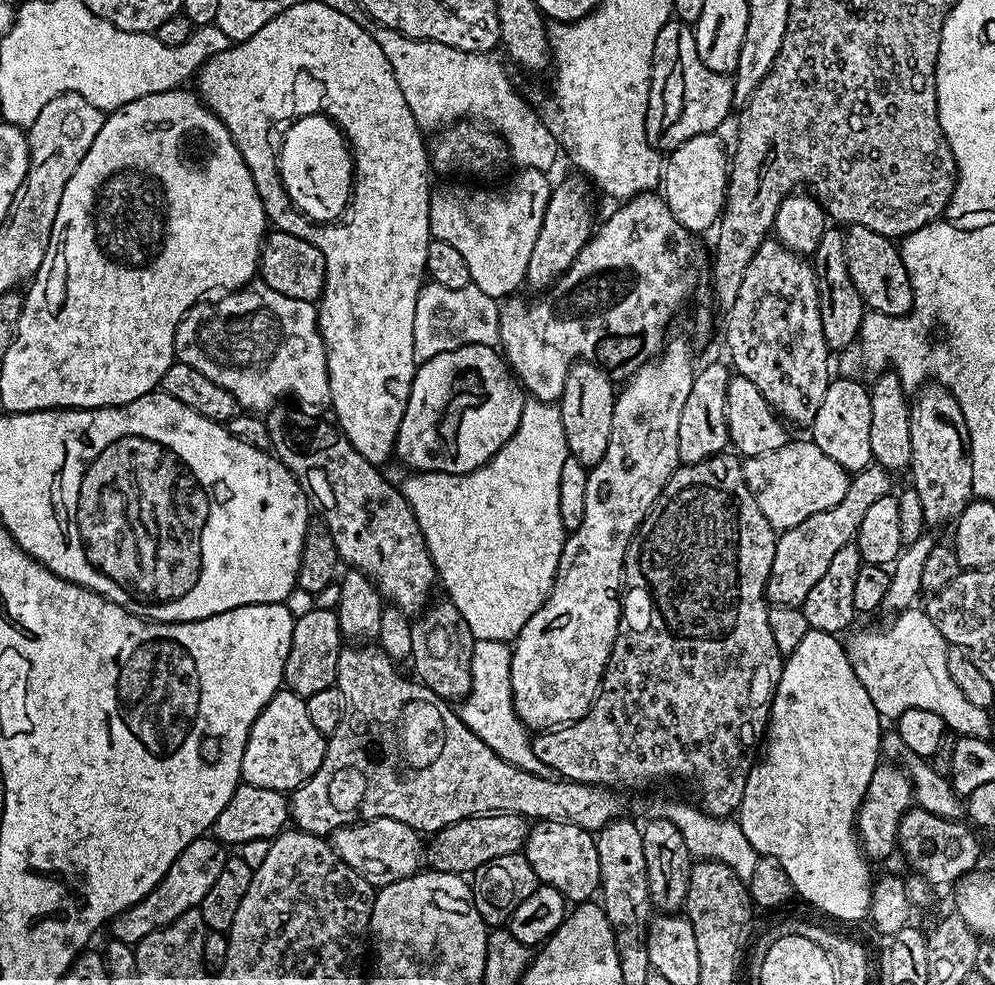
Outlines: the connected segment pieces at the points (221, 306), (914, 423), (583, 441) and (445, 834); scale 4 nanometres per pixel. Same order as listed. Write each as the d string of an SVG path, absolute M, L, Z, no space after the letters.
M253 282L221 296L224 297L213 308L208 302L201 302L180 320L174 334L175 359L186 366L194 366L198 374L206 374L210 382L218 382L222 390L230 390L241 409L252 414L266 414L285 398L301 400L296 402L304 406L327 405L330 382L317 305L311 300L286 298L286 294L270 290L263 282Z
M928 382L919 389L917 400L910 404L910 454L912 467L910 469L911 487L915 488L918 499L922 502L922 514L925 525L948 524L951 525L962 514L962 510L973 499L972 479L972 453L968 443L968 427L962 418L962 410L949 391L946 384Z
M577 362L568 369L568 377L566 378L566 386L562 390L558 401L558 407L562 414L562 430L566 430L566 446L568 447L569 456L578 458L578 462L582 462L582 466L586 469L593 469L596 467L598 462L602 462L602 454L606 454L606 446L610 446L610 430L614 426L614 406L616 405L616 398L618 395L617 389L614 387L612 389L613 377L609 375L605 369L601 368L598 364L593 364L591 362Z
M494 812L490 816L471 816L462 822L454 822L431 837L426 856L437 872L472 874L486 862L502 858L506 854L520 852L528 839L530 824L525 817L509 812Z

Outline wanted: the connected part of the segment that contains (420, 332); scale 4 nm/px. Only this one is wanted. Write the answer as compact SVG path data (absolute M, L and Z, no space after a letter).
M425 283L414 306L414 358L417 365L466 344L495 347L500 341L500 309L495 297L478 290L473 283L462 290Z

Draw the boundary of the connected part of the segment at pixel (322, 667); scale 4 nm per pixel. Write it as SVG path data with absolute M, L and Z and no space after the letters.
M313 606L309 612L301 616L299 613L292 625L290 650L284 655L284 684L287 691L307 698L310 694L318 694L318 690L333 687L341 647L340 623L333 609Z

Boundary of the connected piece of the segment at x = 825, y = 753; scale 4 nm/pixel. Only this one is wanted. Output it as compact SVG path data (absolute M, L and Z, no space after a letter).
M810 630L806 638L802 638L798 650L787 653L782 678L776 687L776 693L772 699L772 712L768 716L768 730L766 733L766 747L762 752L762 759L753 764L750 770L750 778L746 778L746 790L742 794L742 802L738 813L738 827L741 836L760 856L769 856L786 870L786 876L790 878L793 893L801 896L808 904L813 904L820 912L833 916L836 920L860 920L869 915L873 892L874 875L868 867L870 861L864 855L860 846L860 838L856 834L856 815L860 809L862 798L866 794L866 786L870 786L870 778L874 774L876 765L881 763L881 735L882 717L880 711L870 702L870 694L866 694L866 686L858 682L858 674L848 657L848 649L842 643L841 637L831 632L818 632Z

